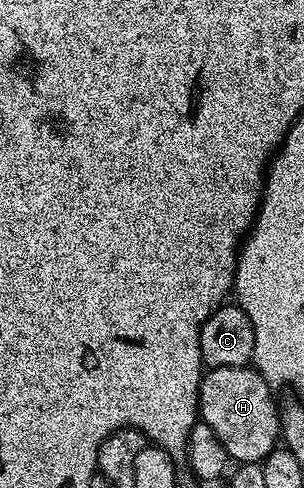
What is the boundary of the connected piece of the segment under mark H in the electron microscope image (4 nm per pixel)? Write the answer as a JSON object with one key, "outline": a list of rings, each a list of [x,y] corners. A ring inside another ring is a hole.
{"outline":[[[250,365],[217,368],[204,373],[203,383],[199,385],[199,418],[209,424],[217,440],[225,444],[228,459],[239,464],[262,463],[276,449],[281,438],[280,407],[275,406],[275,398],[271,394],[274,394],[273,388]]]}

